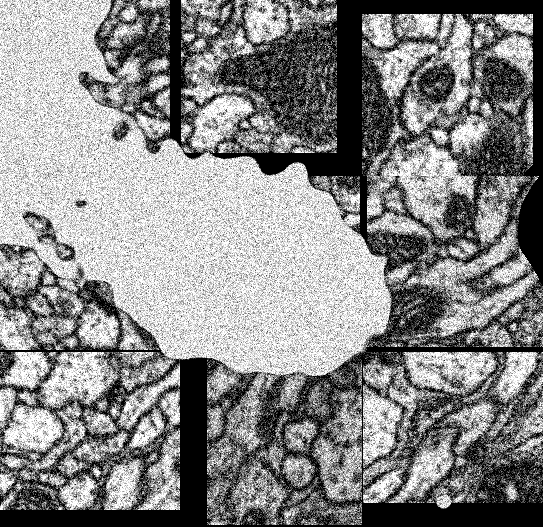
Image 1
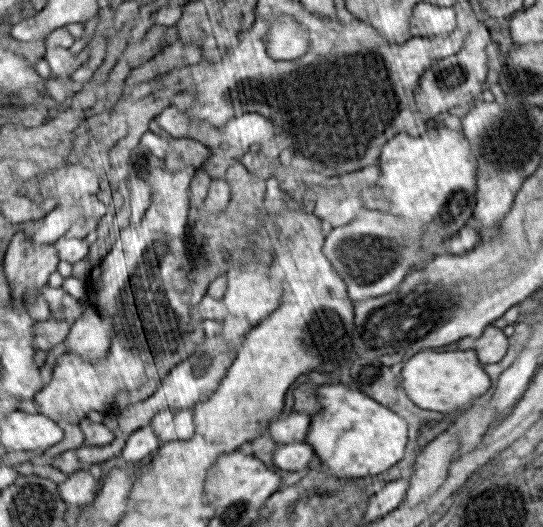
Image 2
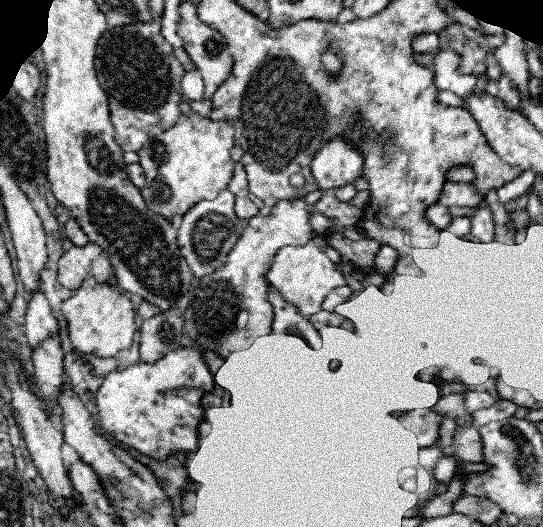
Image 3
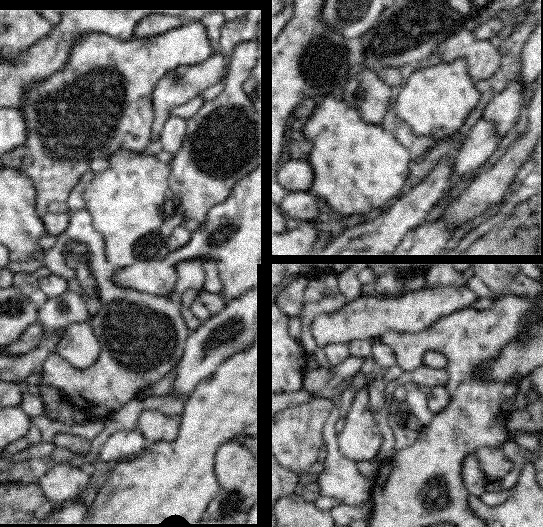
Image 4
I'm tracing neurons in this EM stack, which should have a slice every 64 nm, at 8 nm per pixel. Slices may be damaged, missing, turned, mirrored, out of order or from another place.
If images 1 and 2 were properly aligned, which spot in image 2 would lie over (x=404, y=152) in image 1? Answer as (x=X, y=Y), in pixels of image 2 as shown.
(x=411, y=135)

